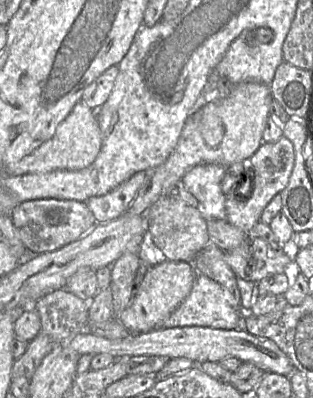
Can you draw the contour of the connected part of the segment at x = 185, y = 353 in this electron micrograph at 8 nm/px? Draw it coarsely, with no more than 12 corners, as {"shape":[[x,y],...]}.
{"shape":[[156,328],[108,340],[82,332],[62,344],[80,355],[233,357],[265,373],[295,368],[270,339],[244,328]]}

